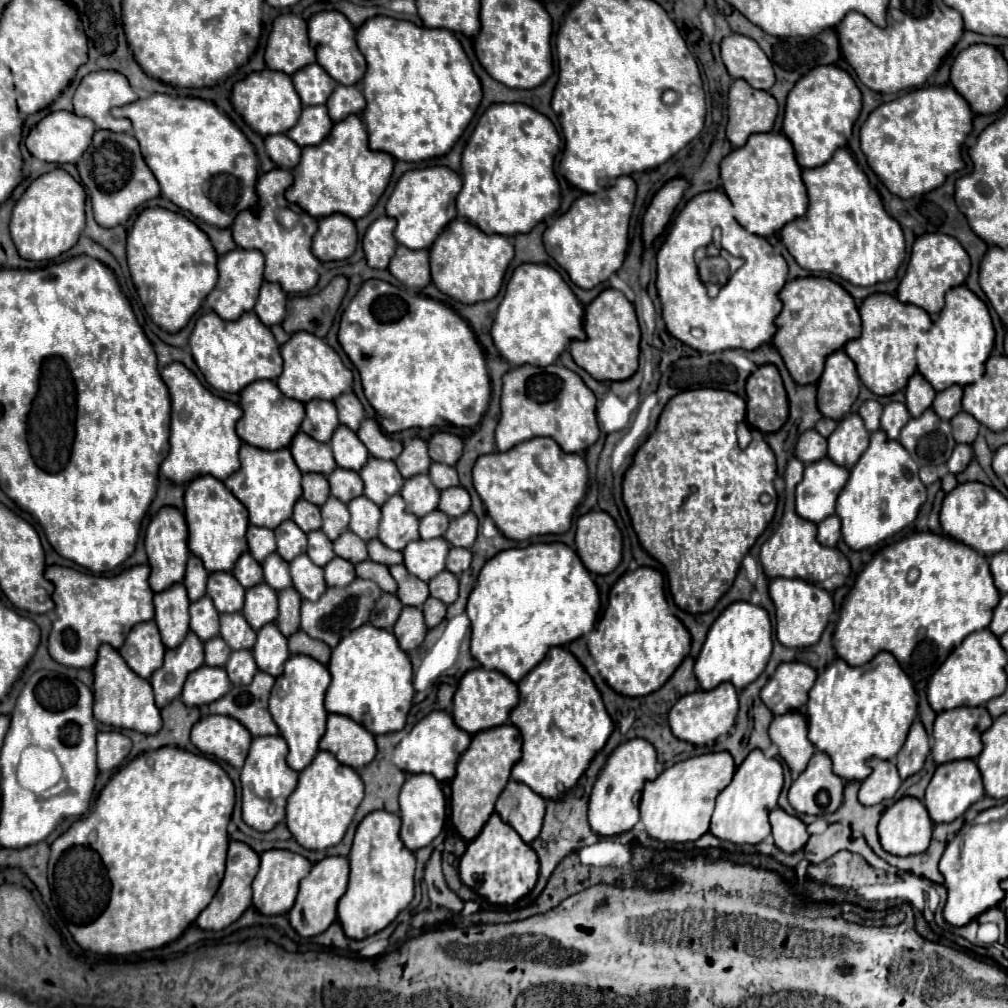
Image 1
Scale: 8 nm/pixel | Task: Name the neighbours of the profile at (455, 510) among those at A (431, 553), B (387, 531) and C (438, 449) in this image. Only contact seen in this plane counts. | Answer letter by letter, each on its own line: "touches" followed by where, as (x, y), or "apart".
A: apart
B: apart
C: apart

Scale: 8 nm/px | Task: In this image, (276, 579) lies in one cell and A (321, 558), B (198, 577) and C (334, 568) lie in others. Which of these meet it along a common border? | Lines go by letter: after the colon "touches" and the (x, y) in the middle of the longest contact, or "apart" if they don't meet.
A: apart
B: apart
C: apart

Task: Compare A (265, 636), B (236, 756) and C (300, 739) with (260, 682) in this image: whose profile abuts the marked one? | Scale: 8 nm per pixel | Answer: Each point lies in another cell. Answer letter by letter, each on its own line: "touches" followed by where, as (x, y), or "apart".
A: touches (267, 673)
B: touches (232, 718)
C: touches (268, 708)

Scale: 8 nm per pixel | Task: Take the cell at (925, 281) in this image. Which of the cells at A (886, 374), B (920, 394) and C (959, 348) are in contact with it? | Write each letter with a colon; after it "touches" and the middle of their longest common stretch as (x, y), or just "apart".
A: touches (914, 305)
B: apart
C: touches (946, 293)

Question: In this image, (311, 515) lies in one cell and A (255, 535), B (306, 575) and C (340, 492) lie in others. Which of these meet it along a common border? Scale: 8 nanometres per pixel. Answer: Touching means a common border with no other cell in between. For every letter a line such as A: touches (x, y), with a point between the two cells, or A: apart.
A: apart
B: apart
C: apart

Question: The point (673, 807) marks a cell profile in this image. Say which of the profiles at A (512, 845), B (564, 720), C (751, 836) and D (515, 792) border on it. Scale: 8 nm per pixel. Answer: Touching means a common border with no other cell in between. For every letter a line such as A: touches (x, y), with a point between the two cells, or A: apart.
A: apart
B: apart
C: touches (718, 795)
D: apart

